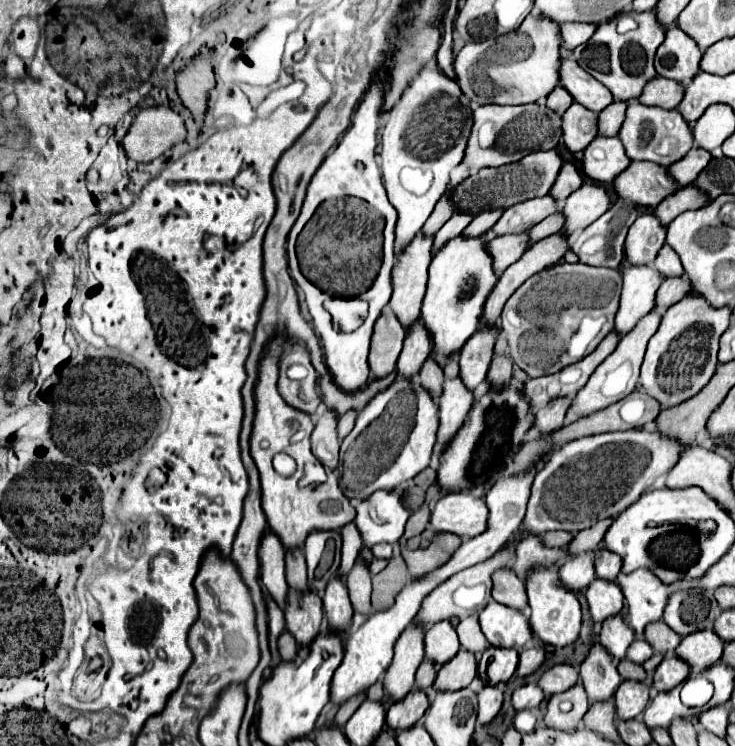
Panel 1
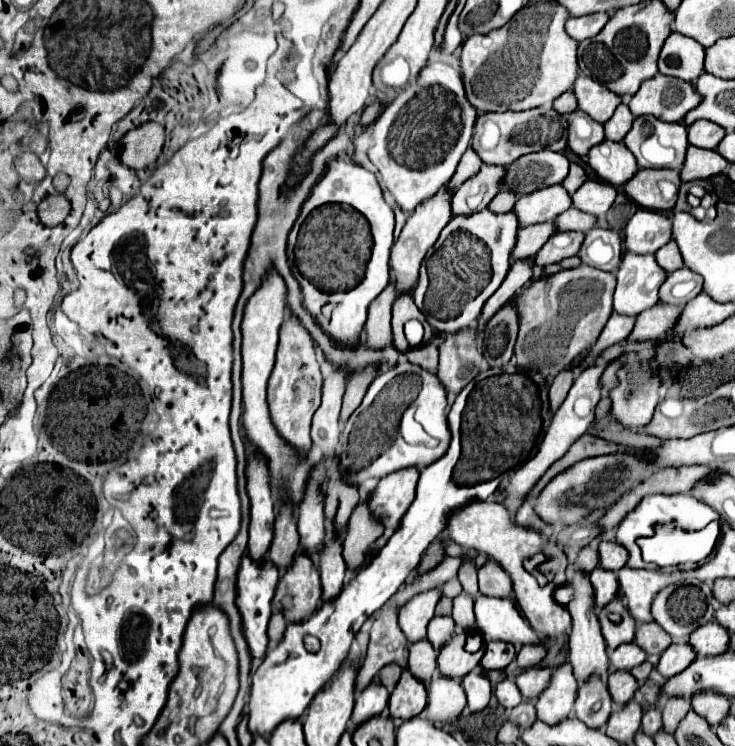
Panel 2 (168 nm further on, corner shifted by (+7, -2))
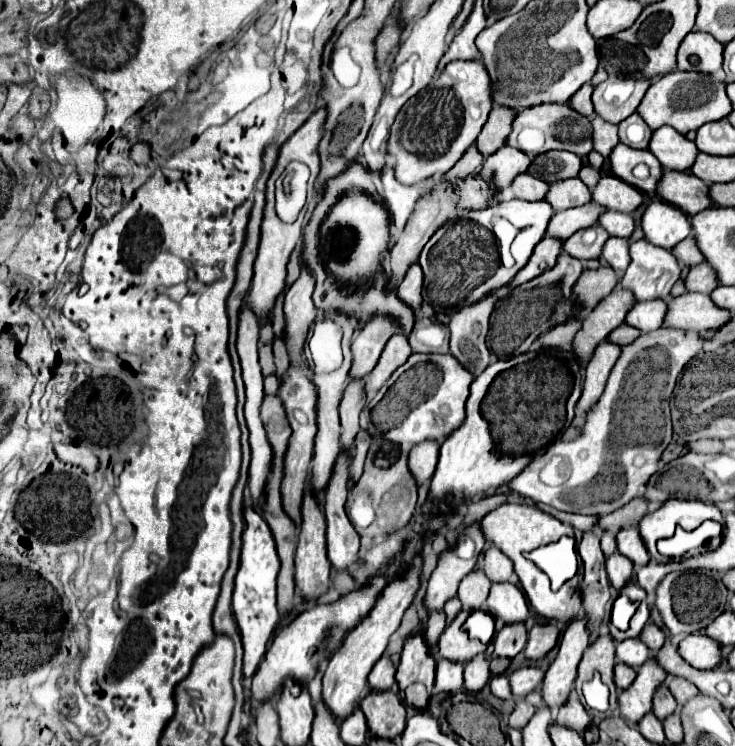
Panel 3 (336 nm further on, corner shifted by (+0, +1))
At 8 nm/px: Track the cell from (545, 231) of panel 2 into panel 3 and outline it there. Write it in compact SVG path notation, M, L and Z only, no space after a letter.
M590 202L578 208L570 208L564 212L556 212L548 224L548 236L556 236L562 240L568 240L568 236L572 236L578 230L590 228L594 224L598 224L598 218L604 214L606 210L600 208L598 204Z

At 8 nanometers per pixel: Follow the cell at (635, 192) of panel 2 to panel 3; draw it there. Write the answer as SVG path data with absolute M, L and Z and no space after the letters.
M664 170L664 176L658 186L658 196L666 202L678 206L688 216L712 208L712 200L708 196L708 184L696 178L692 172L674 172Z

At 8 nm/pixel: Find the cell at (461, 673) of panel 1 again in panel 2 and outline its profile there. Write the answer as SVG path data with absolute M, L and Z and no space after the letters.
M463 631L455 633L453 639L439 651L437 659L437 669L441 675L449 679L463 679L483 657L483 651L469 653L465 649L467 635Z

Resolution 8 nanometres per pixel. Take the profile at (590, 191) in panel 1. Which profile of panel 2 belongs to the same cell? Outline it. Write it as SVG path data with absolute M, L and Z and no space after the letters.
M585 181L577 193L571 195L573 207L579 211L587 211L589 215L595 215L603 221L607 209L615 201L617 189L613 185L607 185L603 181Z

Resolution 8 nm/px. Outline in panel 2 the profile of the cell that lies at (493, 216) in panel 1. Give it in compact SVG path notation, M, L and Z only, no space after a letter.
M499 191L493 199L491 199L491 203L489 203L489 211L497 211L497 213L509 213L511 209L513 209L513 205L515 205L515 201L517 201L517 197L511 193L511 191Z

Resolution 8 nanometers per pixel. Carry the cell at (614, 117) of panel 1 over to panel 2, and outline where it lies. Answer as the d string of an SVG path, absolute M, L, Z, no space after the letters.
M621 103L621 105L615 109L613 117L603 125L603 127L605 127L605 137L611 139L611 141L621 141L621 139L627 135L627 131L631 129L633 119L635 119L635 117L631 115L629 107L627 107L625 103Z

